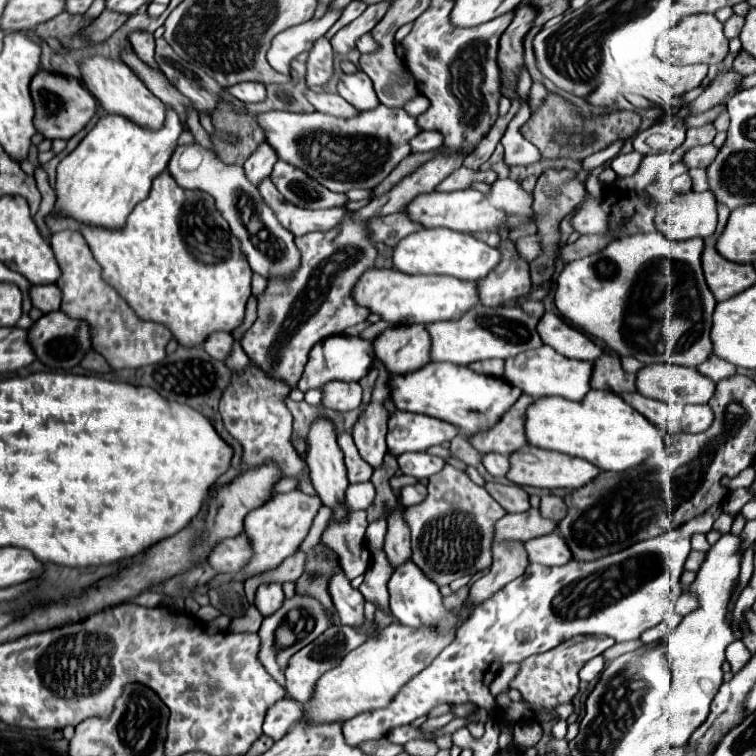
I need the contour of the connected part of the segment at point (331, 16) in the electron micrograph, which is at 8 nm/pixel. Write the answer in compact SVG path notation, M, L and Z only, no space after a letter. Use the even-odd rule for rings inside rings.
M331 10L329 14L325 14L321 20L309 20L305 24L293 26L289 30L285 30L283 34L273 38L273 44L267 52L267 60L269 64L281 72L281 74L289 74L289 64L295 56L299 56L301 52L307 52L313 48L313 42L323 36L341 16L341 10Z

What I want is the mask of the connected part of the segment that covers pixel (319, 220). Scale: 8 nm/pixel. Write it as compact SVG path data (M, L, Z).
M271 178L263 180L259 184L259 192L265 200L265 204L273 210L275 218L281 222L283 228L287 228L293 236L305 236L315 230L327 230L343 218L345 208L329 208L329 210L303 210L295 208L293 204L287 204L283 196L279 196L277 188L271 184Z

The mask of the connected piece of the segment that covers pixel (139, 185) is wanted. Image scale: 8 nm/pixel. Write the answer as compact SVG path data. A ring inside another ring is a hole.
M169 108L163 126L157 130L143 128L125 116L101 116L81 144L59 162L55 208L59 212L67 210L67 216L75 216L81 224L121 228L131 208L145 200L153 178L167 168L181 132L179 116Z

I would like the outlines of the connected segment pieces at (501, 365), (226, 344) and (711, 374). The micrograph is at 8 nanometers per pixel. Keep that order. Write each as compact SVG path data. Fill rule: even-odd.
M481 360L481 362L475 362L475 364L469 364L469 368L475 370L475 372L483 372L487 376L501 378L503 370L505 370L505 362L503 360Z
M213 332L203 342L203 350L209 356L215 356L217 360L225 360L231 350L231 342L233 342L233 336L229 332Z
M711 354L705 362L701 362L701 364L697 366L697 370L699 370L703 376L711 378L713 382L719 382L719 378L723 380L723 378L729 376L729 374L735 374L735 366L733 366L733 364L727 364L725 360L719 360L719 356L715 356L715 354Z

